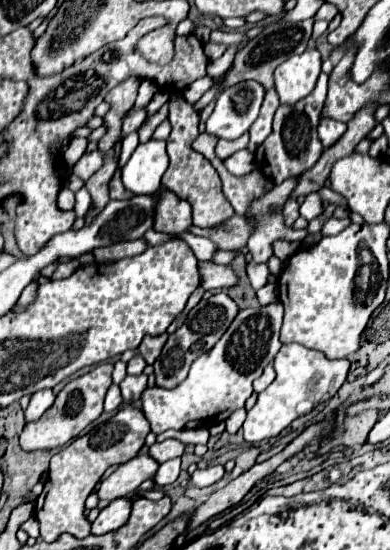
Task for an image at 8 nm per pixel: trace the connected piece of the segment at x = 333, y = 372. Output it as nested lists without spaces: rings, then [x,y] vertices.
[[[283,344],[273,358],[273,368],[277,374],[275,380],[259,394],[257,404],[247,412],[247,418],[243,422],[243,436],[249,444],[279,436],[279,432],[285,430],[295,418],[333,398],[347,378],[349,362],[345,358],[329,360],[317,350],[307,350],[299,344]]]

